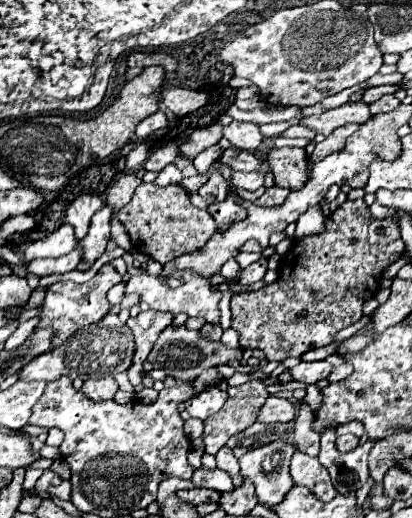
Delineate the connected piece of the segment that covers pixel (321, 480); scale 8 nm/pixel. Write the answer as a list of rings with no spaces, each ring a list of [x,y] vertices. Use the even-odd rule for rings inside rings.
[[[300,451],[292,455],[290,475],[296,485],[306,485],[320,501],[332,501],[336,497],[336,489],[326,473],[326,467],[320,465],[316,457],[308,457]]]

